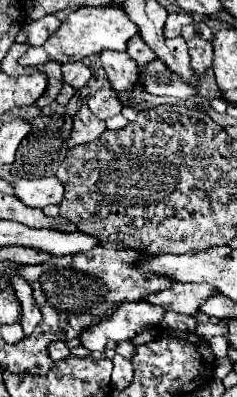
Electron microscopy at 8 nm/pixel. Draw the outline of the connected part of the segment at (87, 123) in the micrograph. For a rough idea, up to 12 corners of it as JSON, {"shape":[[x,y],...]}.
{"shape":[[84,105],[74,115],[68,147],[94,141],[106,125]]}

